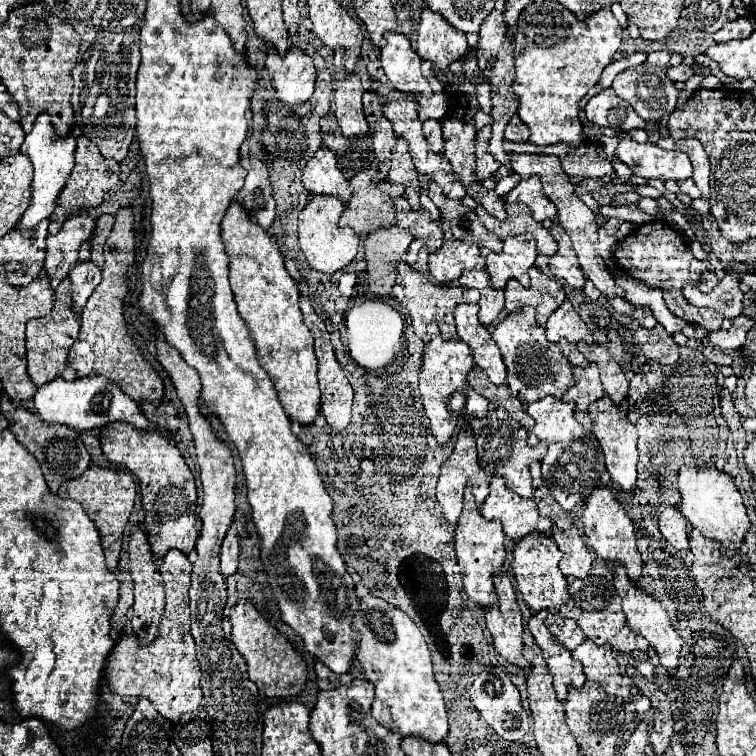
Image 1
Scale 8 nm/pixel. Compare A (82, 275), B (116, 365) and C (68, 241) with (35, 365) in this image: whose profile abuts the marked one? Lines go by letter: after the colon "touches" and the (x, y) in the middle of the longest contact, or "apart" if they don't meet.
A: touches (71, 297)
B: touches (72, 346)
C: touches (60, 281)

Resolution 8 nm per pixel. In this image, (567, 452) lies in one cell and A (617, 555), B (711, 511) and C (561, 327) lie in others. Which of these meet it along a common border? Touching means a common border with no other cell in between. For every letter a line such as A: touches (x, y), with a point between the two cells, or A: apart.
A: touches (589, 495)
B: apart
C: apart

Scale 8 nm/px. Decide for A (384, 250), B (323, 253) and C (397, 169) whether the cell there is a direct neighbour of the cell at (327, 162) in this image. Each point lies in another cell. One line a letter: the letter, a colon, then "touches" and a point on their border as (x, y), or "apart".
A: apart
B: touches (329, 196)
C: apart

